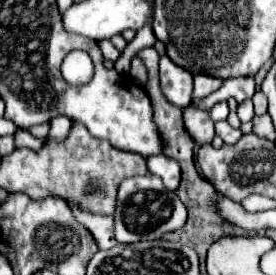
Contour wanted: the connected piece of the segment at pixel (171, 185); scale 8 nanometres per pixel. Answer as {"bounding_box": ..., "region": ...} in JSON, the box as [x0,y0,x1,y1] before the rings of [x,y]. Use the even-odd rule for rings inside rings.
{"bounding_box":[147,155,181,191],"region":[[[153,155],[147,159],[147,167],[151,175],[161,177],[161,181],[165,183],[167,189],[175,191],[179,187],[179,179],[181,179],[181,169],[179,163],[167,155]]]}

